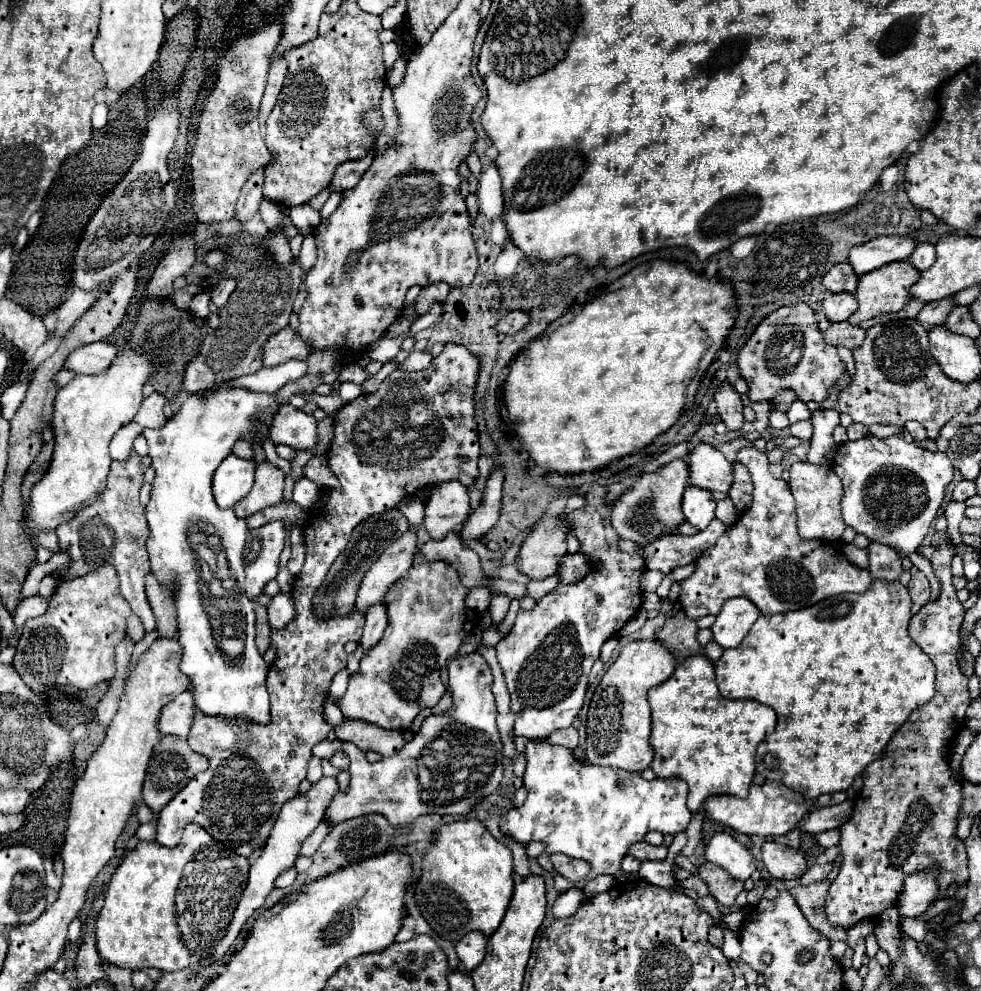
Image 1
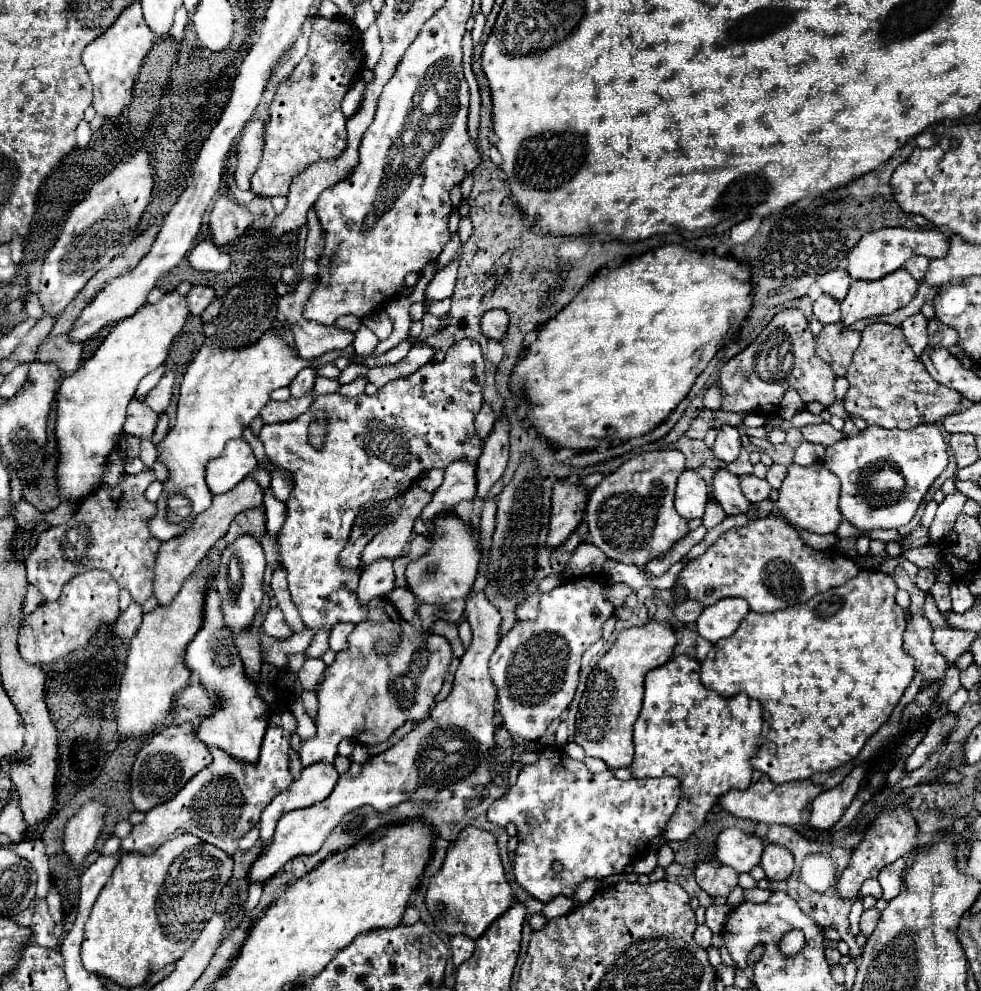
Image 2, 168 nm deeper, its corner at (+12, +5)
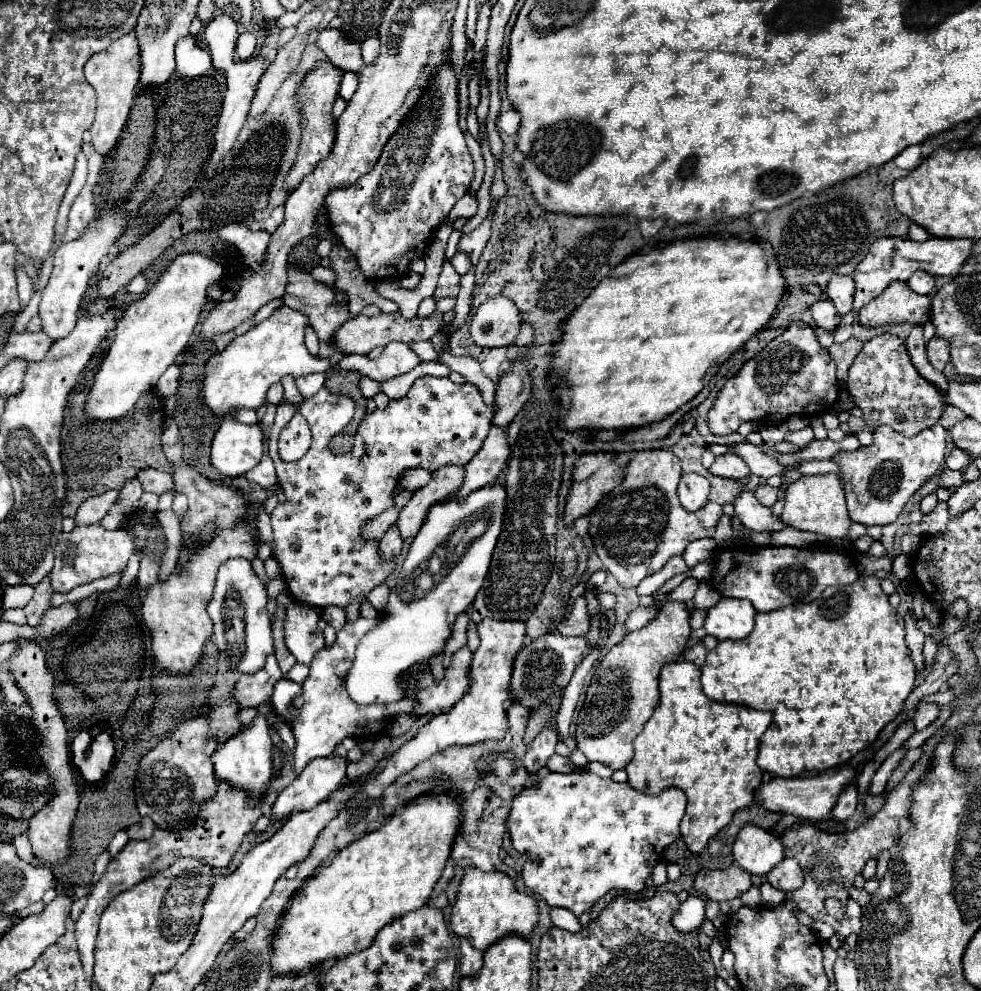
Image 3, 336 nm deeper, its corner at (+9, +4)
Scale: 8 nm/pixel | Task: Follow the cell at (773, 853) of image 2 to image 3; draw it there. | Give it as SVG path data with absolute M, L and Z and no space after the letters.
M784 858L784 860L768 874L768 882L770 882L774 888L778 888L778 890L782 890L782 892L786 892L786 894L798 890L798 888L804 884L804 880L806 880L804 870L802 870L802 866L798 864L798 860L794 860L794 858Z

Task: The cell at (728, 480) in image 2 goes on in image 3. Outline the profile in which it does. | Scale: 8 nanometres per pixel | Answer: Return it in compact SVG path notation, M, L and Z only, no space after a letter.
M740 492L740 496L734 502L736 518L754 532L776 532L782 530L784 524L780 516L772 514L770 508L762 506L758 498L752 492Z

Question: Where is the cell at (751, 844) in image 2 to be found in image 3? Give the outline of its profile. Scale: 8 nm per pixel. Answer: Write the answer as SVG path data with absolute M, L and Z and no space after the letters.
M746 824L734 842L734 860L752 876L768 874L776 864L786 858L786 850L778 836L762 830L760 826Z

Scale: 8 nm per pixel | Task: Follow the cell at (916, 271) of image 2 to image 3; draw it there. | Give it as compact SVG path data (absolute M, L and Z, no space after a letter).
M916 272L906 284L910 286L912 292L930 296L932 290L934 290L934 276L930 276L930 274L926 274L926 272Z

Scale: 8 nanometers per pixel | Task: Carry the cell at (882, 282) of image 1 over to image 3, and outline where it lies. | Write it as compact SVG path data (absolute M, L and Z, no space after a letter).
M894 282L882 296L876 296L860 310L858 322L864 328L886 324L926 324L930 320L930 298L912 292L904 282Z

